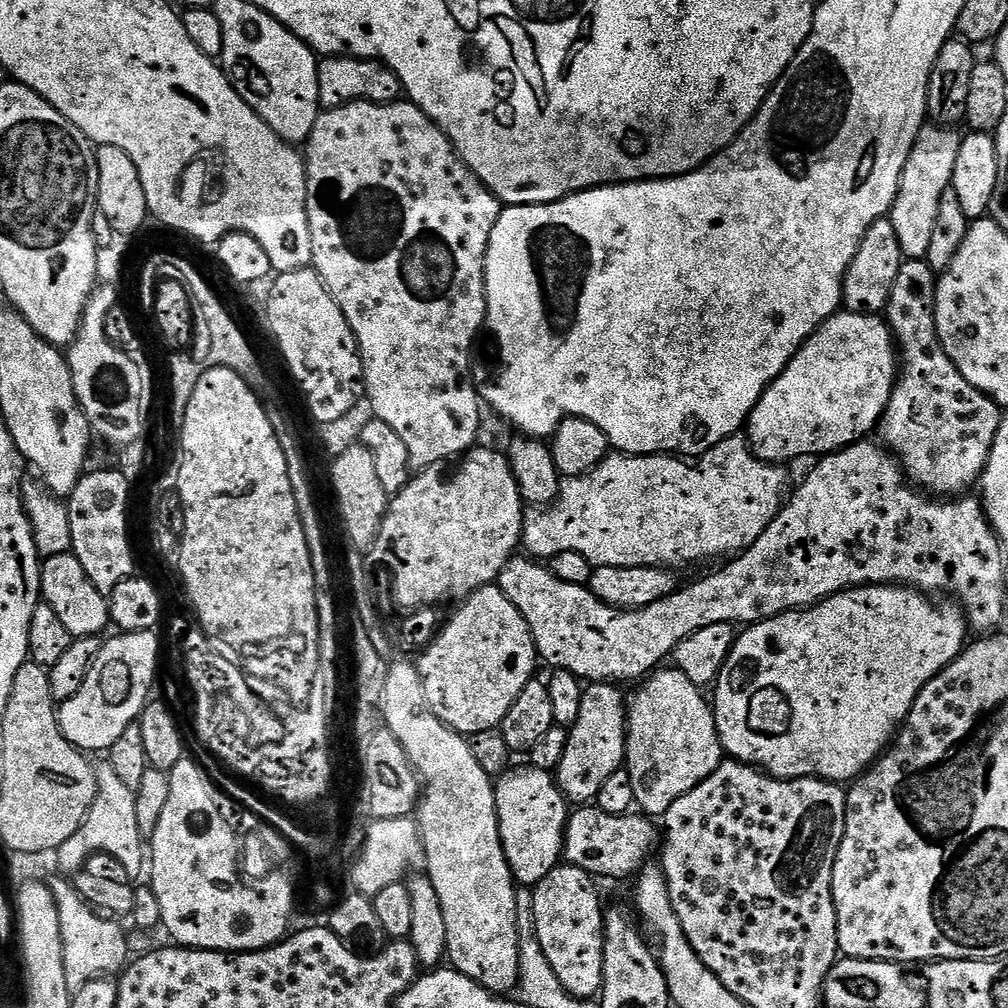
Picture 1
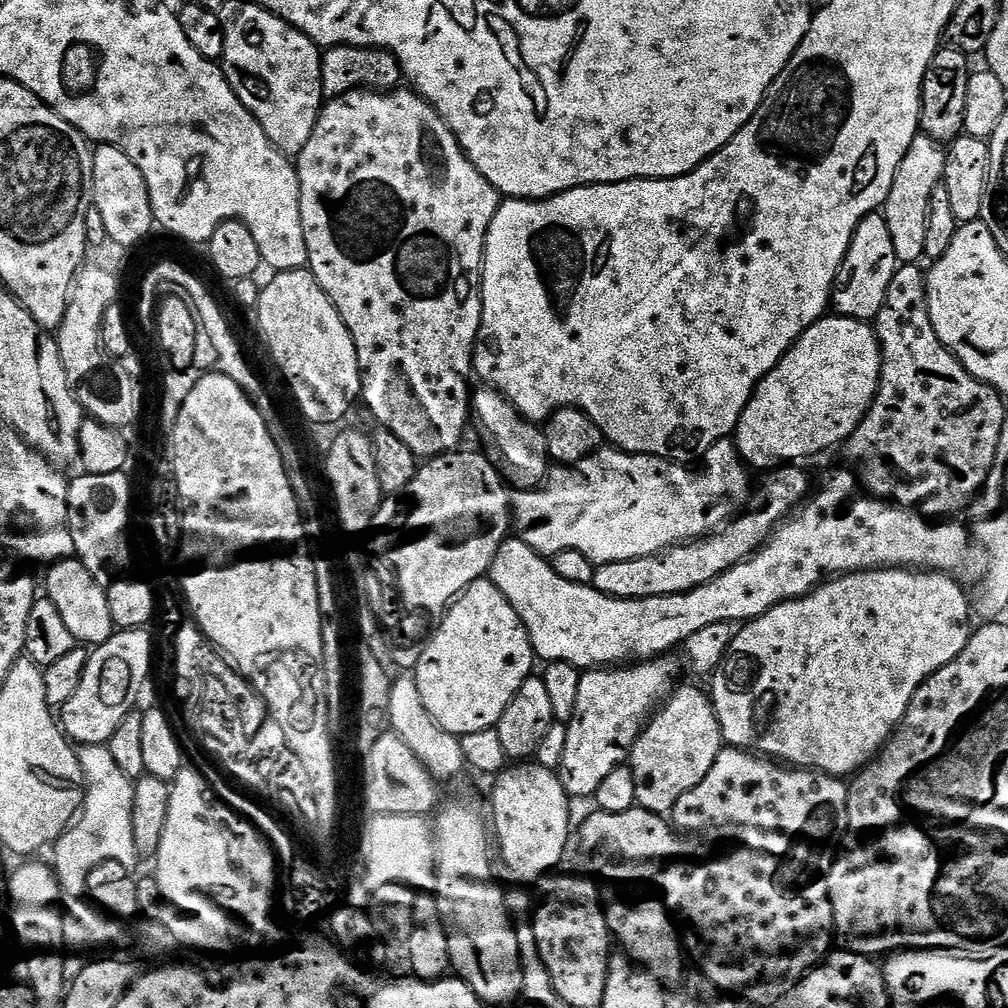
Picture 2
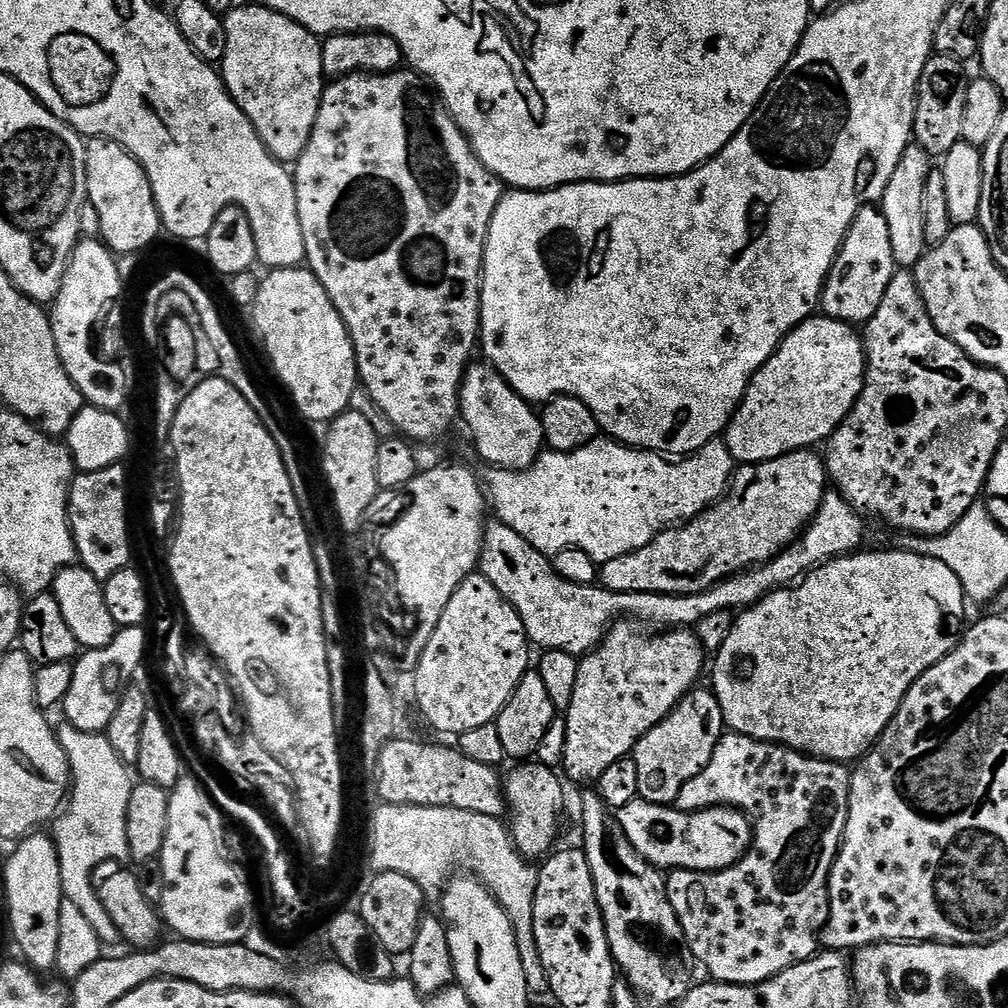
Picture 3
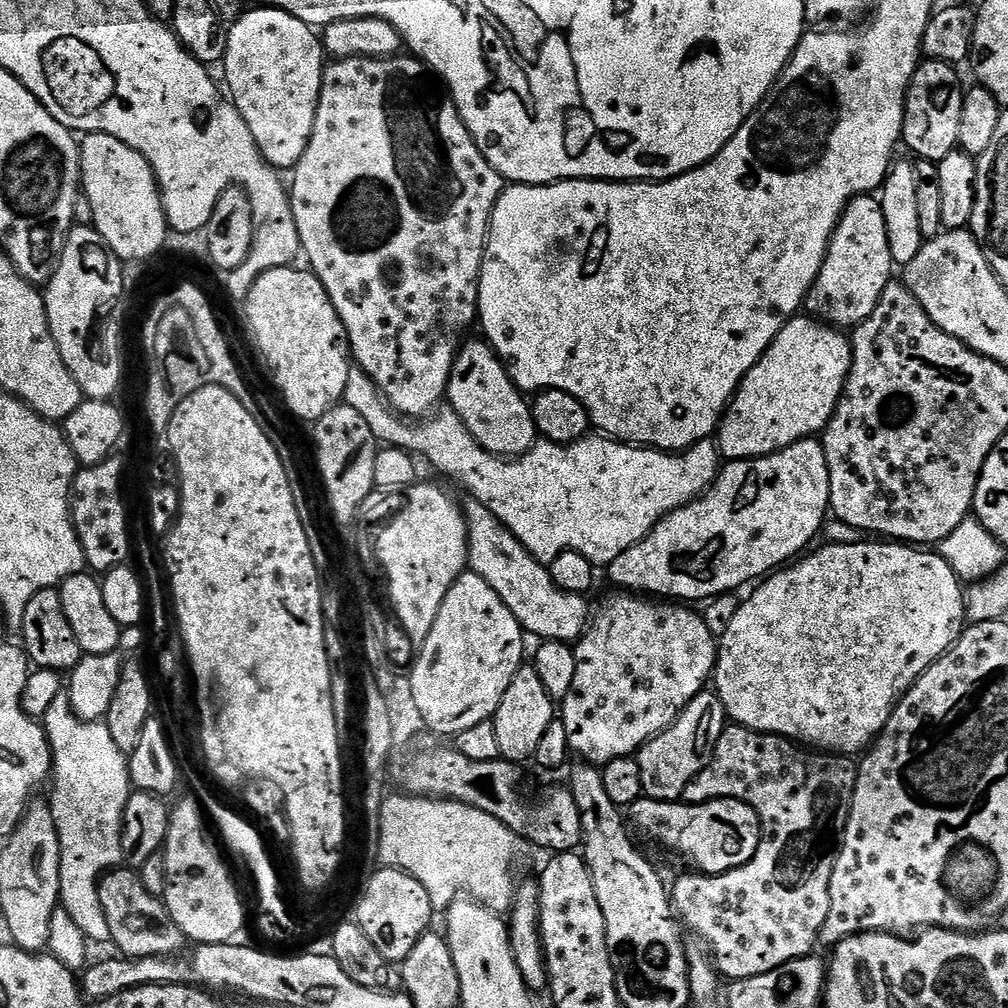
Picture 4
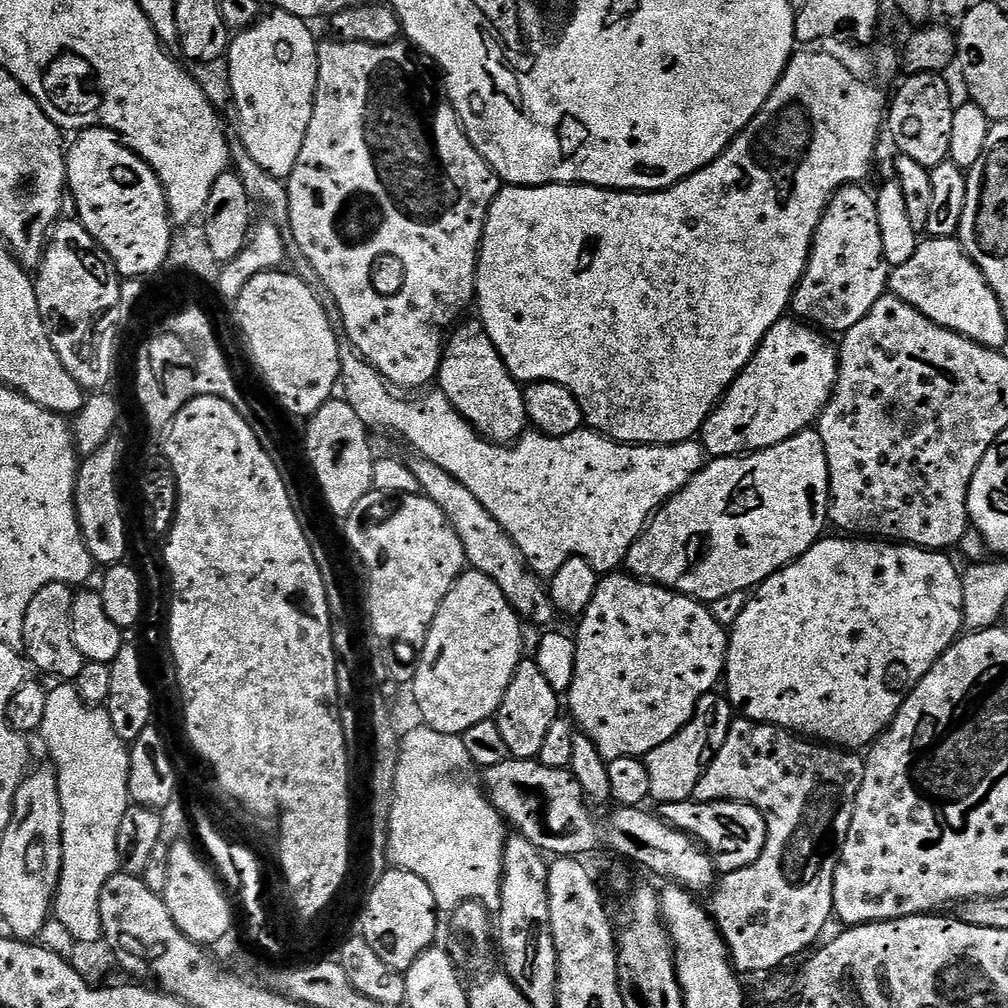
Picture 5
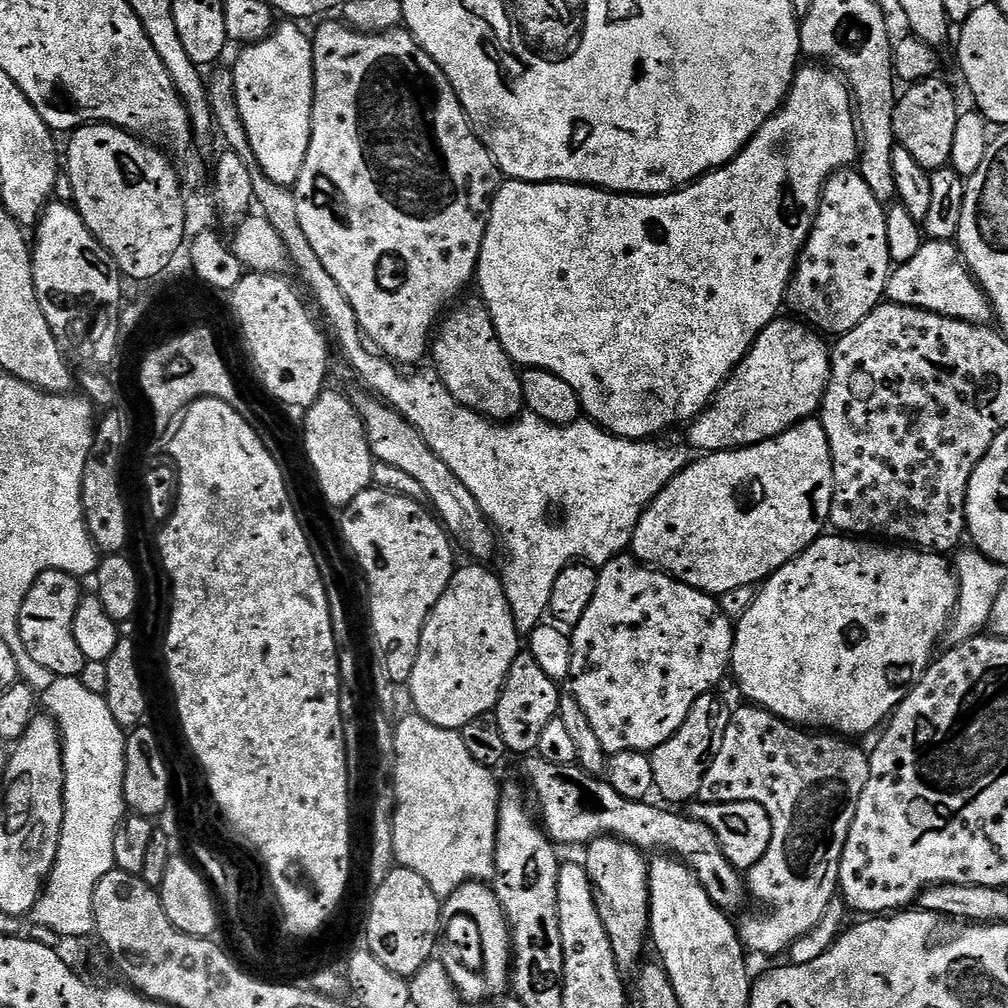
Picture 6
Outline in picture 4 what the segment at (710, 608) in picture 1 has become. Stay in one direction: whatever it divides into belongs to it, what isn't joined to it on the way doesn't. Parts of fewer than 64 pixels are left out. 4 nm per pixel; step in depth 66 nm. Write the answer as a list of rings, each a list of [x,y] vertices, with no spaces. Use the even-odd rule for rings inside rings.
[[[468,498],[463,501],[464,519],[468,522],[468,568],[490,585],[490,590],[506,602],[510,614],[518,618],[521,628],[529,637],[540,636],[541,641],[562,640],[575,642],[584,635],[590,623],[587,599],[563,592],[554,586],[551,571],[540,564],[514,538],[514,534],[482,502]]]

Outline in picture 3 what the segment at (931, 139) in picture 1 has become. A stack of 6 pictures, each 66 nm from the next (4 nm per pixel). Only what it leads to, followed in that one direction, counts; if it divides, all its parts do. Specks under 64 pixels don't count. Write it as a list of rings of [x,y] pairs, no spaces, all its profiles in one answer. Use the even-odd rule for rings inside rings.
[[[913,142],[902,154],[898,166],[894,166],[894,174],[884,191],[882,211],[886,218],[886,226],[890,226],[890,246],[894,250],[894,262],[897,269],[912,270],[923,258],[929,247],[922,227],[922,190],[926,186],[926,178],[930,171],[930,157],[926,150]]]

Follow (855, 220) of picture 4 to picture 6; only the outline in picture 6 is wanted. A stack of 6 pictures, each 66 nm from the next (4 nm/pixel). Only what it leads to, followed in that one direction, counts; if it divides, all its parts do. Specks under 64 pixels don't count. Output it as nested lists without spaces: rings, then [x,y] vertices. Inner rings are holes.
[[[859,171],[835,172],[824,183],[816,221],[788,283],[787,311],[832,338],[854,330],[886,296],[888,278],[894,267],[886,242],[887,221],[885,205],[874,198]]]

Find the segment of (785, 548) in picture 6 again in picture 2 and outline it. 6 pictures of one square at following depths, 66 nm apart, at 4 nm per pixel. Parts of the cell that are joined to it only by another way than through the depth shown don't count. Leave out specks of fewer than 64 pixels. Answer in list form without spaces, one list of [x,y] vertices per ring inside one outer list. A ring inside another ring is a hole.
[[[781,466],[771,469],[765,475],[768,477],[761,482],[760,489],[757,492],[755,489],[751,497],[752,512],[745,511],[739,519],[713,535],[678,544],[674,548],[665,548],[656,556],[599,565],[591,582],[592,587],[607,596],[637,600],[662,594],[682,594],[718,578],[718,574],[754,556],[759,548],[763,548],[777,525],[805,503],[809,495],[808,476],[800,468],[803,467]]]

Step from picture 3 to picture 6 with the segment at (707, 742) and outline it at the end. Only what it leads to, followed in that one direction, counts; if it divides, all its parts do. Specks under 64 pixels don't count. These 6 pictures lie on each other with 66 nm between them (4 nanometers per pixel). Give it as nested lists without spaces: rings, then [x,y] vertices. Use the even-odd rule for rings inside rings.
[[[716,694],[698,698],[698,702],[694,702],[686,722],[682,722],[680,729],[669,740],[662,742],[662,746],[651,752],[655,791],[658,796],[660,792],[661,801],[669,800],[664,802],[672,806],[680,806],[676,804],[687,805],[699,797],[702,778],[710,762],[714,762],[718,750],[722,750],[722,738],[726,738],[726,726],[731,717],[730,708],[727,708]]]

